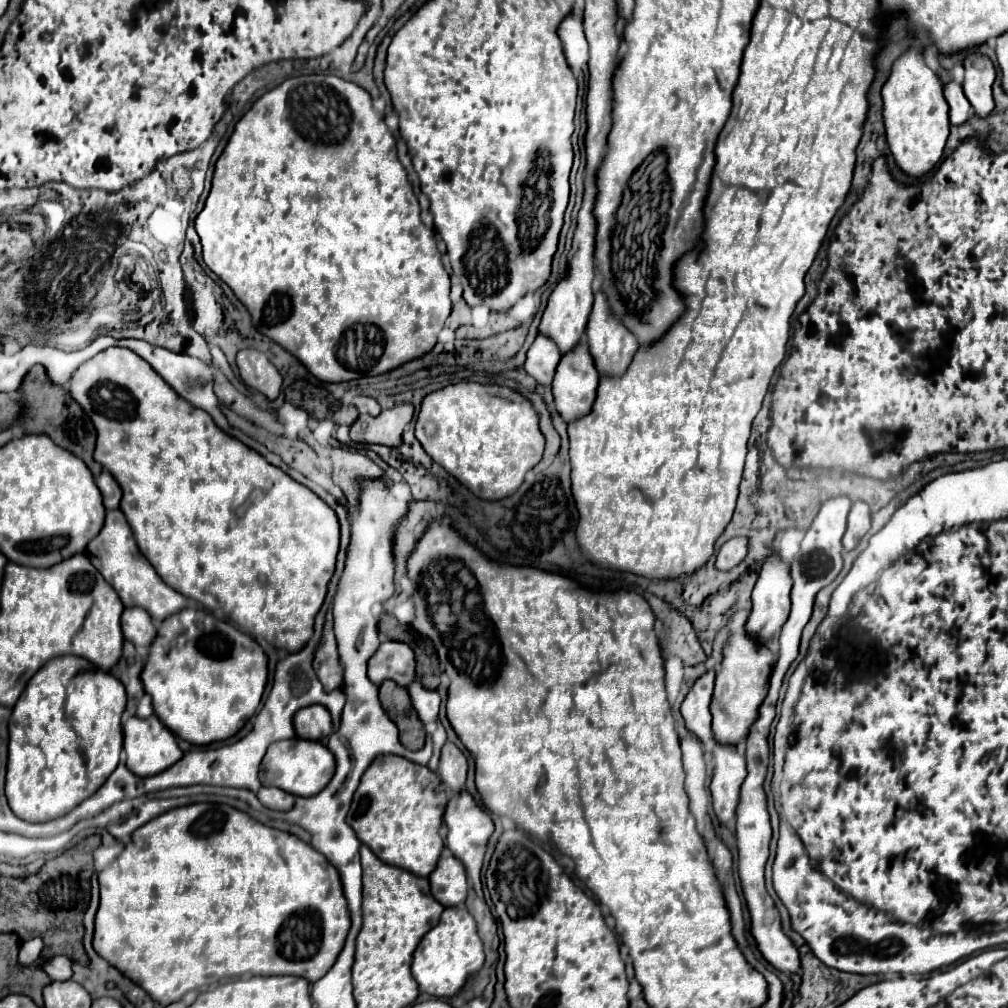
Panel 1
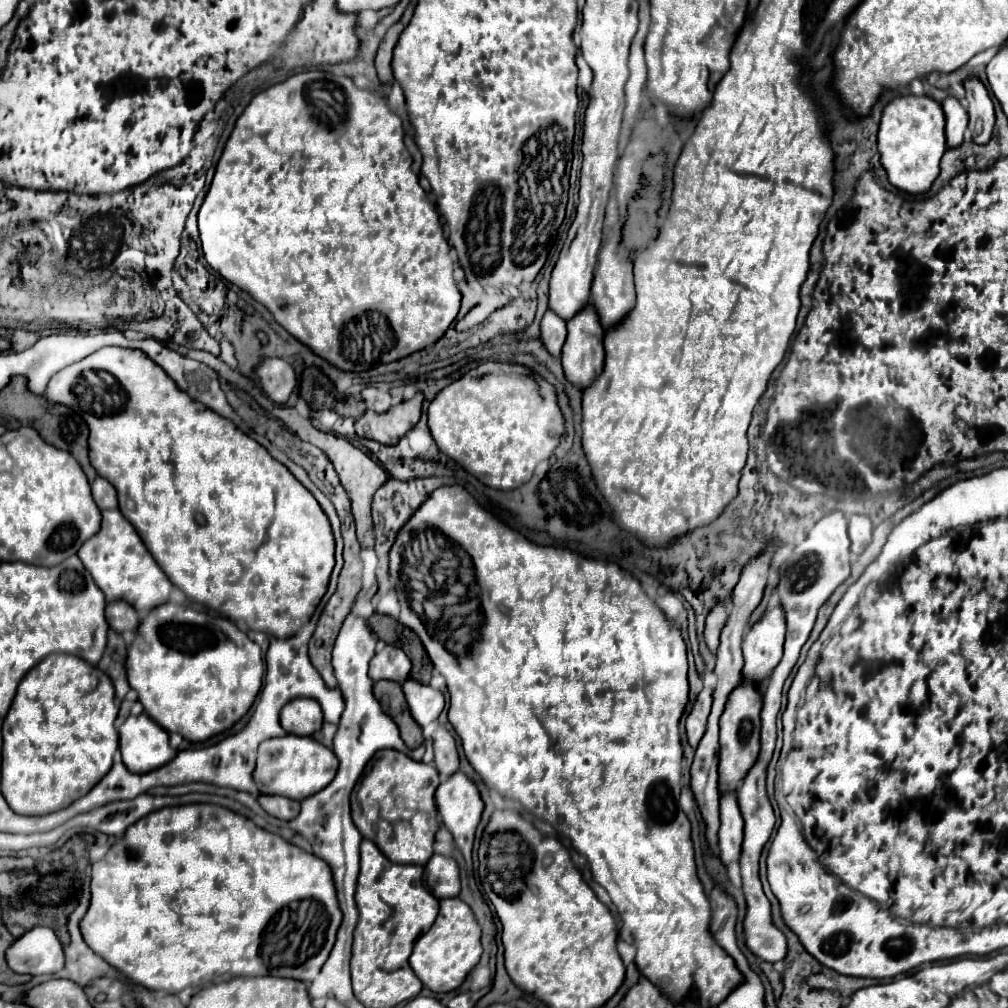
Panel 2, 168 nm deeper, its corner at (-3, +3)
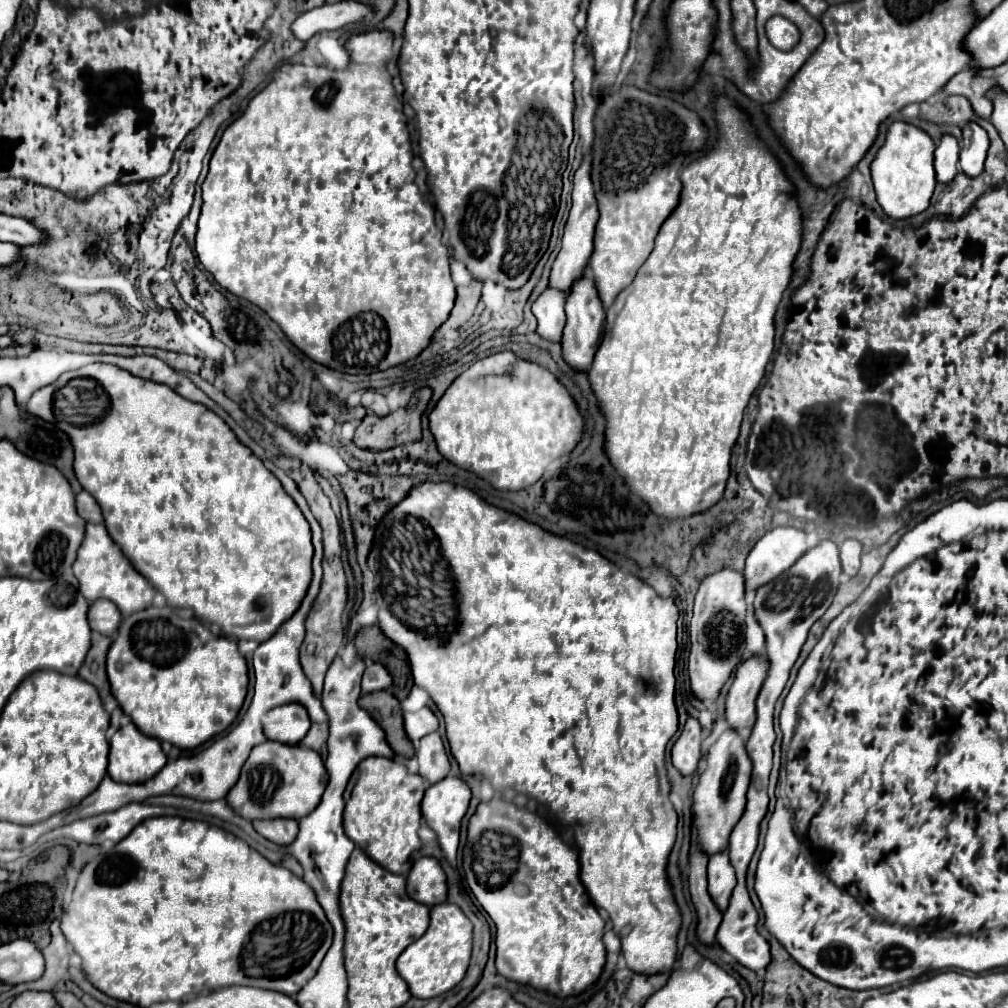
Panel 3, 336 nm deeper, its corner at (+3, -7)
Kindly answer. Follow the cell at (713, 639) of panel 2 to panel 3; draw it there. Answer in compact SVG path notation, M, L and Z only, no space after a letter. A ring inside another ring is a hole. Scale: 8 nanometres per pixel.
M733 568L717 570L705 576L695 594L693 618L689 624L689 680L697 700L713 702L745 654L745 578Z

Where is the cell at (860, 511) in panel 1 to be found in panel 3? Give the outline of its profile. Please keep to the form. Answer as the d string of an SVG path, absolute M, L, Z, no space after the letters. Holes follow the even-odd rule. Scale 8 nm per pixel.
M845 540L843 546L839 548L839 558L843 566L843 574L847 578L853 578L859 570L859 560L861 560L861 544L857 540Z

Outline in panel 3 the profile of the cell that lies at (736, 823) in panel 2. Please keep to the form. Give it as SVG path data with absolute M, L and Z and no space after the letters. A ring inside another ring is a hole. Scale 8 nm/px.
M725 852L713 854L707 864L707 888L717 906L717 910L725 912L729 906L731 892L735 888L735 872L729 864L729 856Z

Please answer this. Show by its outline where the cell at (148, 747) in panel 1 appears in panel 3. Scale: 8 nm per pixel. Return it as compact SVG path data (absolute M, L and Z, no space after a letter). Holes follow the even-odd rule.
M135 724L119 728L109 744L111 768L107 768L107 774L115 782L145 782L145 778L153 778L153 774L157 774L167 762L159 740L141 734Z

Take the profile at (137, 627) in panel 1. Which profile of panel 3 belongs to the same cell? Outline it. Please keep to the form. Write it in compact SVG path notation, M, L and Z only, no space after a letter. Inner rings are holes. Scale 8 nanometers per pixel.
M97 600L89 606L87 612L87 620L91 630L105 634L105 636L113 636L117 632L117 626L121 622L121 614L117 610L117 606L113 606L113 602L105 602L105 600Z

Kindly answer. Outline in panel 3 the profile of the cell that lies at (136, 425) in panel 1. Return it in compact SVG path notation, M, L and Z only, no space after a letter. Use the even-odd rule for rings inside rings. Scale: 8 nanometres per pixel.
M89 364L79 370L61 374L53 384L37 390L31 396L31 400L27 402L27 412L57 424L57 428L61 428L69 436L75 452L75 460L73 460L75 478L79 480L83 490L87 490L101 506L101 514L109 536L113 538L113 542L117 542L117 546L121 546L131 566L141 576L145 576L157 592L161 592L167 598L169 606L191 608L197 618L203 618L211 624L219 624L225 636L235 636L237 640L255 640L255 642L269 640L283 624L283 620L289 620L293 616L293 610L297 610L297 606L301 604L301 598L305 596L311 578L313 544L311 544L309 524L301 514L301 510L297 510L293 498L285 494L281 482L277 482L277 478L263 466L263 462L245 444L237 440L235 432L217 414L213 414L209 408L197 402L189 402L187 398L177 396L169 386L161 386L157 382L137 378L109 364Z

